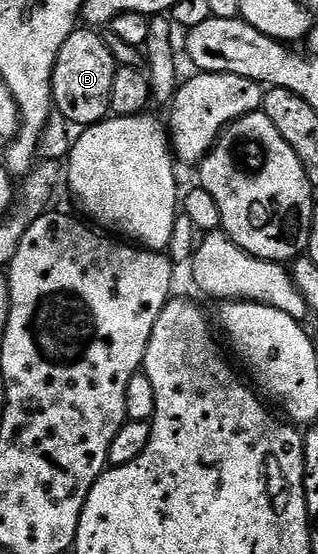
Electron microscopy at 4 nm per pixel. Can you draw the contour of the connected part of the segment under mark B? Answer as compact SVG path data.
M90 28L75 29L64 40L50 78L53 109L57 113L59 110L77 128L96 125L110 114L112 80L118 67L101 33Z

